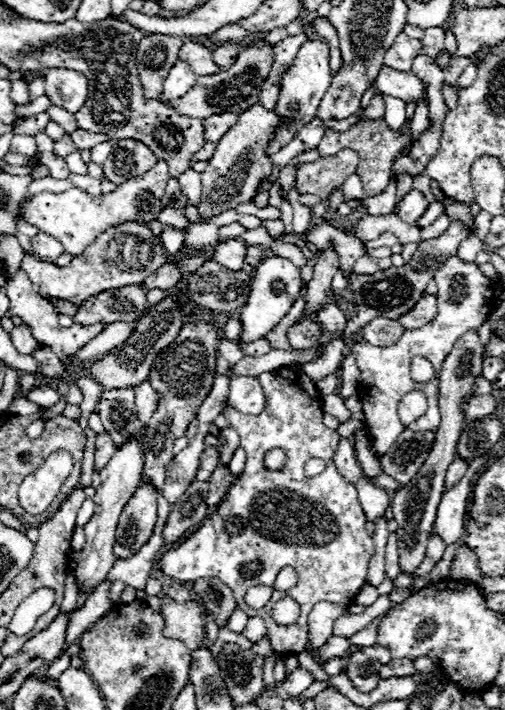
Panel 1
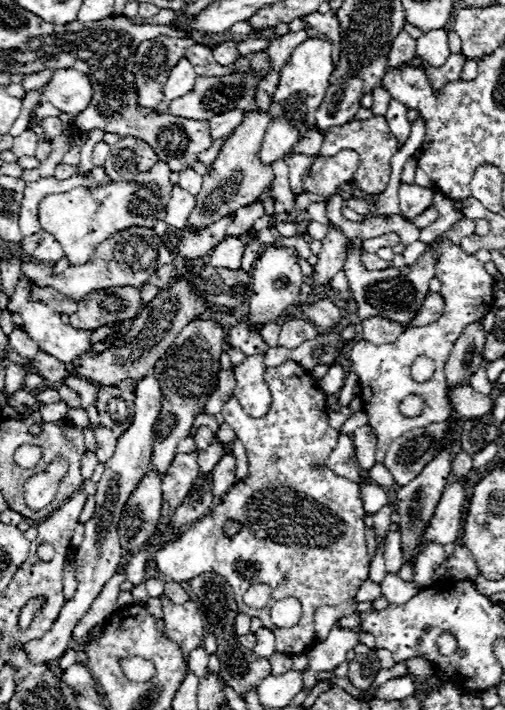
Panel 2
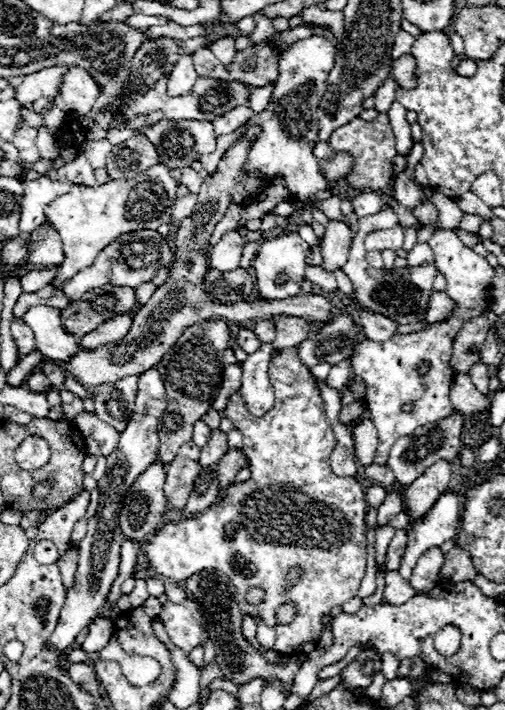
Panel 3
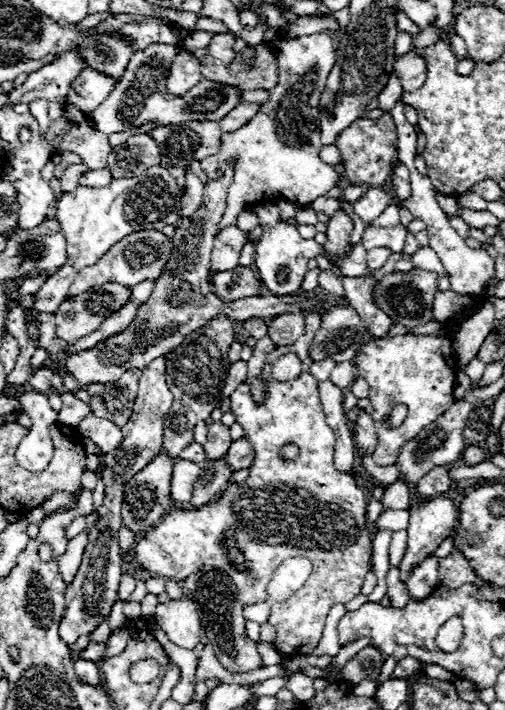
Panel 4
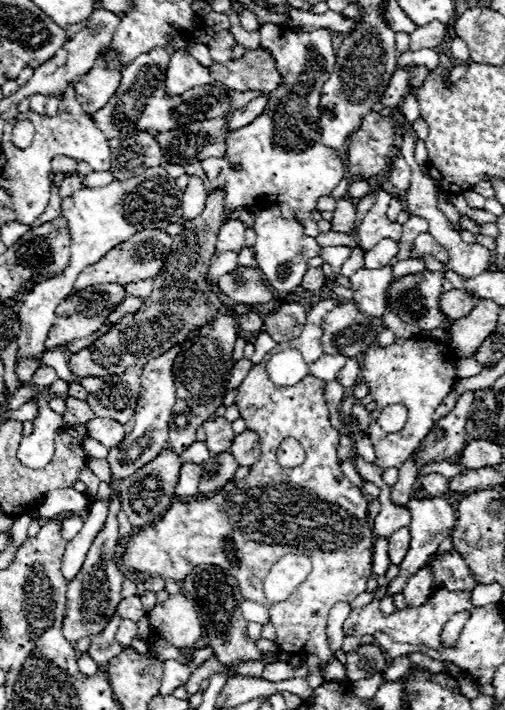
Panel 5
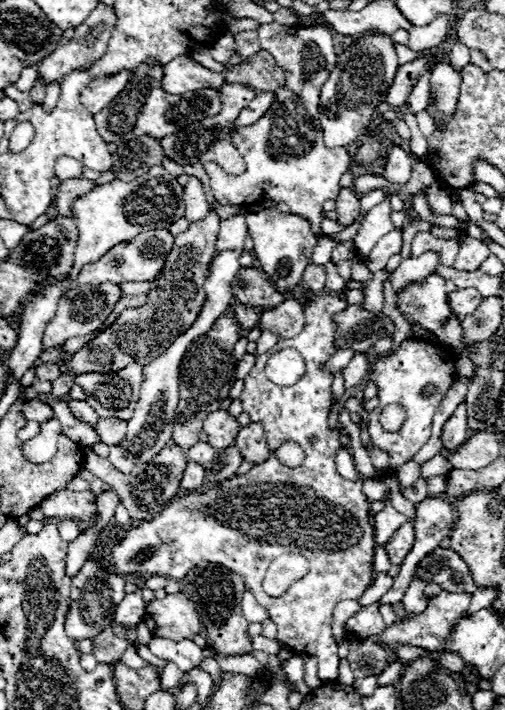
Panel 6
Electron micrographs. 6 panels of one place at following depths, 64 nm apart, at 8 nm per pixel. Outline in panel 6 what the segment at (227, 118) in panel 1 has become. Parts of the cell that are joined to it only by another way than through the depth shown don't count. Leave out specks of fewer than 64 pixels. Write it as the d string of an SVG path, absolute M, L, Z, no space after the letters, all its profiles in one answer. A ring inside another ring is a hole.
M258 92L256 98L252 100L252 104L248 104L248 108L244 108L244 112L240 112L240 116L236 118L236 128L240 126L248 126L248 124L254 124L256 120L260 120L266 110L270 108L274 100L274 92Z

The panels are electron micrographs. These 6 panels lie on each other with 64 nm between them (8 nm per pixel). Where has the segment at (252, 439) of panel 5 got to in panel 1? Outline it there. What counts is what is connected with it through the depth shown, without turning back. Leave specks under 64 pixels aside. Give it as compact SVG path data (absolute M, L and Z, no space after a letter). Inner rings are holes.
M218 466L216 472L212 472L210 476L210 490L208 490L208 500L206 504L210 506L210 510L214 510L226 496L230 484L234 482L234 476L230 474L230 470L226 466Z

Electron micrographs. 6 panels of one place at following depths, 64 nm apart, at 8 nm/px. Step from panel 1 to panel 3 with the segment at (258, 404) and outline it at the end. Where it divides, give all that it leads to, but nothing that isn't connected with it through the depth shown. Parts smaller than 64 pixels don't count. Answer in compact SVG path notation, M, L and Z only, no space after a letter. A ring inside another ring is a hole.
M262 344L260 350L242 362L242 380L238 392L246 402L248 412L254 416L262 416L274 404L274 390L268 380L268 362L272 350L272 344Z

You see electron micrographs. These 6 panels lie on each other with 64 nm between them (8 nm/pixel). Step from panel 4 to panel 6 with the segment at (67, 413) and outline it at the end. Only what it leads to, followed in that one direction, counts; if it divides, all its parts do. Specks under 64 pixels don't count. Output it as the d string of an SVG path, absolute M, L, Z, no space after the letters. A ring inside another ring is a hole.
M68 400L68 408L72 410L72 414L86 422L86 424L96 424L98 422L98 414L92 410L92 406L88 406L84 400Z

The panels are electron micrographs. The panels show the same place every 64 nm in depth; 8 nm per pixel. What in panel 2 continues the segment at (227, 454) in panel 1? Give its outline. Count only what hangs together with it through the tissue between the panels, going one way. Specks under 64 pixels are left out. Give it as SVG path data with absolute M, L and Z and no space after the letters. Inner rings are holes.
M222 424L220 426L220 430L216 432L216 438L220 440L220 444L222 444L222 448L224 448L224 454L230 454L232 452L232 440L236 438L236 432L230 428L230 424Z

